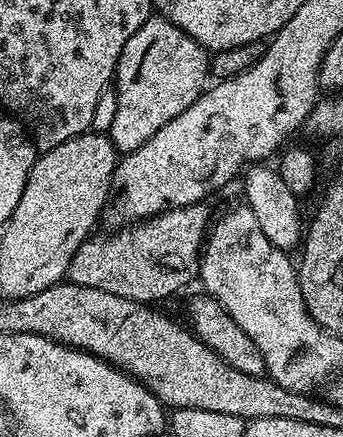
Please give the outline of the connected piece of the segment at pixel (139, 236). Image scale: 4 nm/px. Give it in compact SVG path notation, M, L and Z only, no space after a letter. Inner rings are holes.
M201 202L198 204L191 204L185 208L171 208L168 212L159 212L157 216L150 216L135 224L129 224L119 230L109 231L107 233L109 236L93 235L91 238L85 240L84 244L81 245L75 254L73 254L66 275L67 279L78 286L90 286L94 290L106 290L106 294L118 294L118 298L130 298L134 302L147 304L149 306L155 305L157 303L155 300L164 300L167 296L172 296L175 292L182 291L191 280L195 281L197 279L200 271L200 254L206 239L206 229L210 224L210 216L208 220L208 208L206 205L207 203Z

